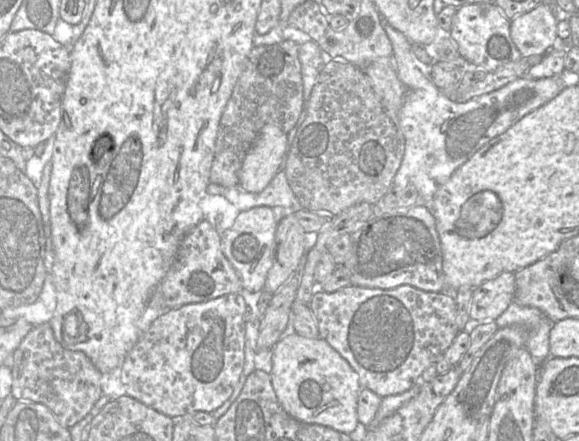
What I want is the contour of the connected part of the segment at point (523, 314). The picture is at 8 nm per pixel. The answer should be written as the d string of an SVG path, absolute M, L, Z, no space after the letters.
M516 301L494 320L498 328L519 326L527 330L525 349L537 364L542 364L550 356L549 335L555 322L551 321L540 309L523 306Z

